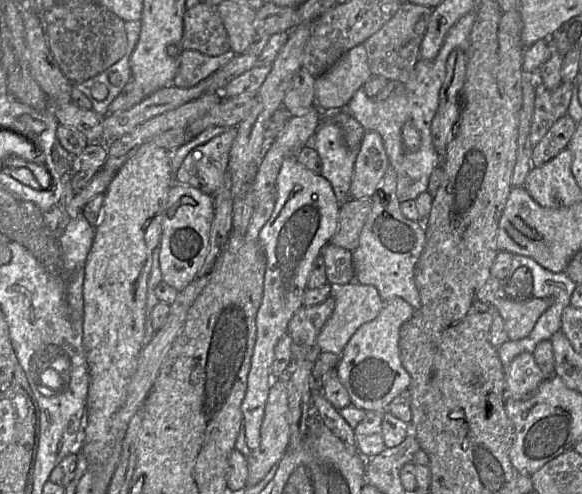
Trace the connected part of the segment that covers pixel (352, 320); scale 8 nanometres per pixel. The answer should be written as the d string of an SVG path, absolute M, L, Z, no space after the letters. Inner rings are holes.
M356 281L341 286L333 286L331 295L335 299L335 308L320 331L317 342L323 352L341 355L354 333L362 325L374 320L383 309L385 302L374 286L360 284Z

